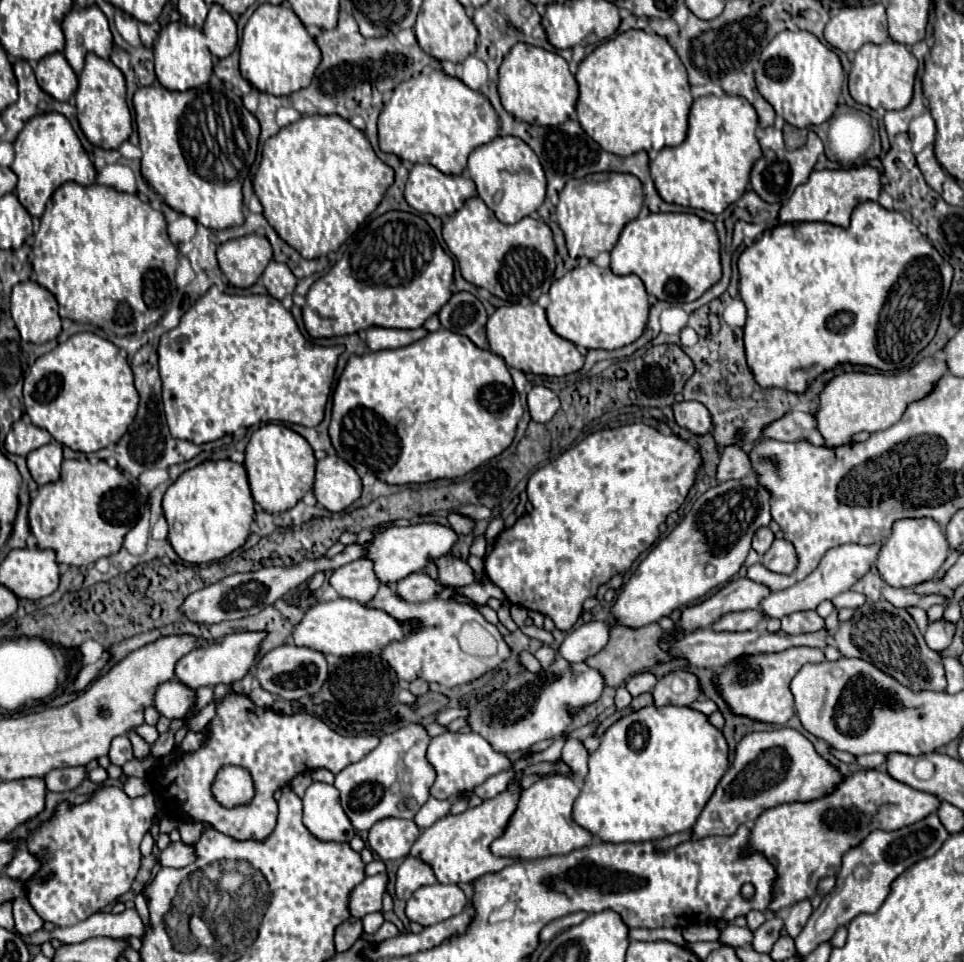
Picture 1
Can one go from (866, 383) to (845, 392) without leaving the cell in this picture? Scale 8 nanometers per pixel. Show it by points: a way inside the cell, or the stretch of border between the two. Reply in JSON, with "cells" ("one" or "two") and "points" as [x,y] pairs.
{"cells":"one","points":[[855,391]]}

